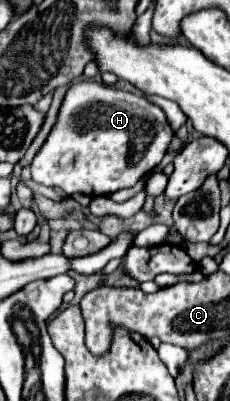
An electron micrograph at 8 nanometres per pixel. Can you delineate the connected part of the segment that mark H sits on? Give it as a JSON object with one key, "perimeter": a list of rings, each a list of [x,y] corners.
{"perimeter":[[[83,80],[69,88],[59,120],[31,164],[31,176],[35,182],[61,188],[69,196],[103,196],[135,186],[163,160],[167,146],[169,124],[159,106],[145,96]]]}

